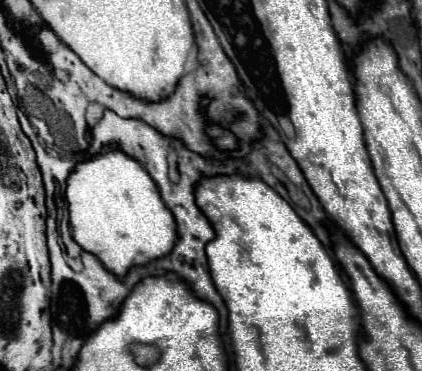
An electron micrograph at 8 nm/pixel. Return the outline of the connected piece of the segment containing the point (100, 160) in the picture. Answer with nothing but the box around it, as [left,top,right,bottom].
[65,146,177,280]

